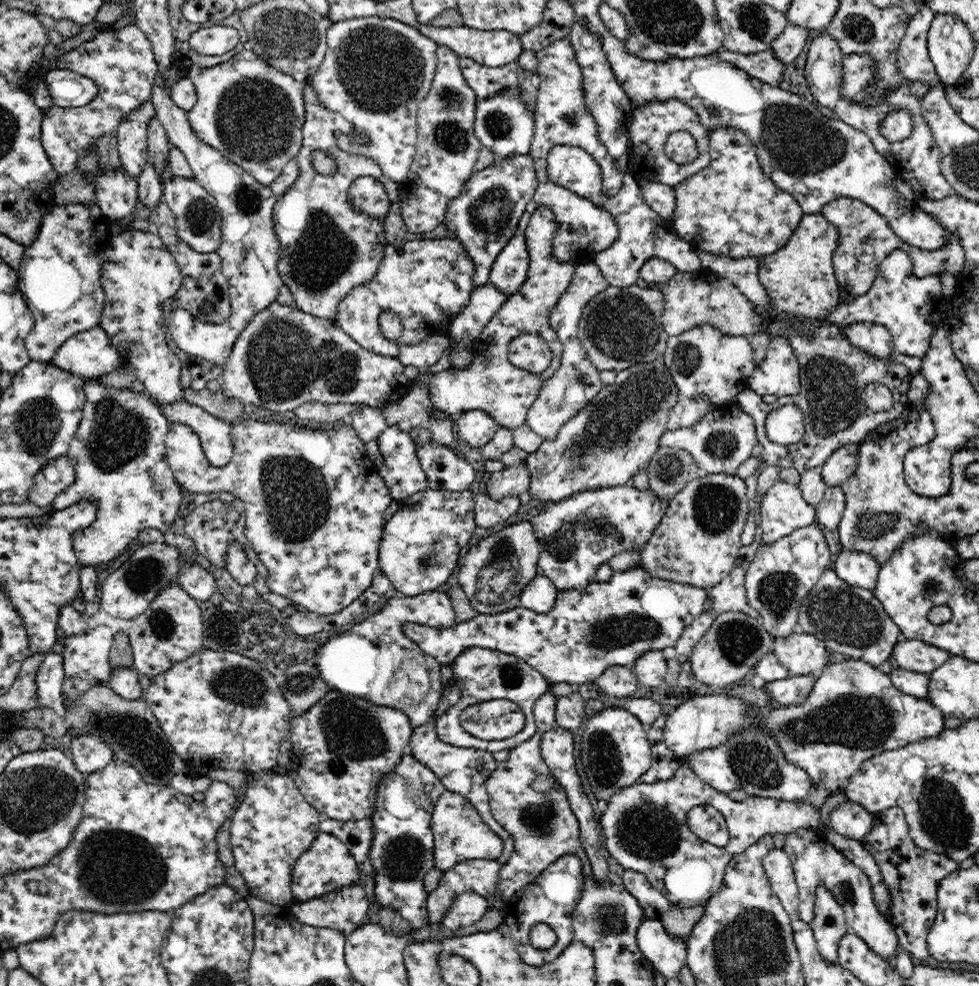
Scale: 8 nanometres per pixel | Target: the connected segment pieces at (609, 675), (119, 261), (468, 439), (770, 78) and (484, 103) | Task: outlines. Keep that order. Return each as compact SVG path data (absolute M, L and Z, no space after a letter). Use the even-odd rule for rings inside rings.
M610 666L595 684L610 696L626 697L638 690L639 681L632 668L628 666Z
M130 229L113 236L102 256L102 289L106 292L106 307L102 308L100 326L110 337L114 348L120 353L130 371L145 386L145 392L160 407L160 404L174 404L183 398L180 387L181 360L167 343L166 318L163 316L163 304L173 299L180 290L182 275L173 254L164 246L163 240L156 234Z
M471 410L454 418L458 445L467 449L490 442L498 427L486 411Z
M771 48L764 52L746 54L722 49L713 53L713 55L718 56L724 62L734 64L750 76L771 85L779 84L784 69L790 66L788 63L778 60Z
M502 89L489 97L478 99L475 105L474 130L482 147L486 147L497 159L529 155L535 118L533 111L526 107L522 93L518 89Z

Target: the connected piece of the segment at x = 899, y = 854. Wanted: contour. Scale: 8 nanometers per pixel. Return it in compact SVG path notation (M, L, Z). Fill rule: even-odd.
M892 807L873 815L872 830L863 836L860 842L880 867L883 883L890 893L888 921L898 935L899 946L902 946L902 950L908 952L913 960L922 962L930 957L927 936L929 928L936 920L937 886L947 874L958 868L959 863L946 855L916 846L909 835L905 814L901 808Z

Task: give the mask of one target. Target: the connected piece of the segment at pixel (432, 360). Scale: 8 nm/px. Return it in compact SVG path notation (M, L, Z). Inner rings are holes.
M439 333L426 336L418 344L400 344L397 359L404 366L416 366L420 372L423 372L428 366L436 364L442 358L448 342L448 336Z

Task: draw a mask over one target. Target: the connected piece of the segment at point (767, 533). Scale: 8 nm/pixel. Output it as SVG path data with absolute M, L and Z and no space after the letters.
M778 479L761 498L762 544L776 542L794 530L815 524L815 508L802 496L798 484Z

